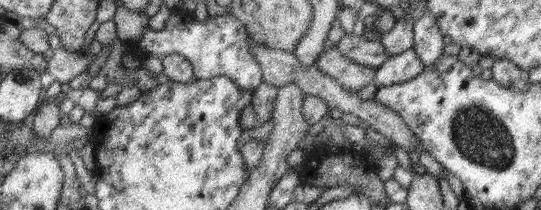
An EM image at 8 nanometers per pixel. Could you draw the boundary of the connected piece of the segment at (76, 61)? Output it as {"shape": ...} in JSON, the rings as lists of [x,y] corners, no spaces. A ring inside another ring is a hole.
{"shape":[[[63,48],[54,50],[53,56],[47,60],[47,73],[50,73],[55,81],[60,81],[61,83],[69,83],[77,75],[83,73],[92,63],[90,55],[77,54],[77,52],[70,52]]]}

